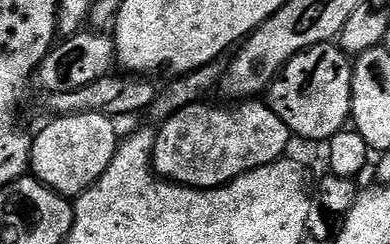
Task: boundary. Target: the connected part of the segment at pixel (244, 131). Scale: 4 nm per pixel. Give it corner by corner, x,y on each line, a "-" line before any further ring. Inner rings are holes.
257,98
230,103
230,108
209,103
187,106
160,125
161,133
158,131
153,141
153,171
162,180
168,180
171,184
184,184
187,188
222,188
235,178
280,160
288,153
285,151
291,141
289,127
283,118
279,118
279,114
270,110
268,103

